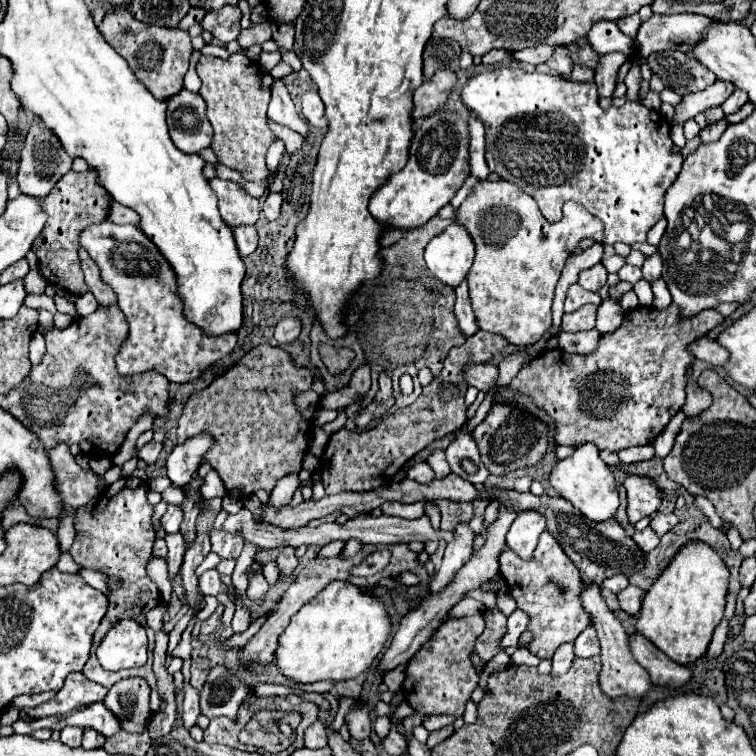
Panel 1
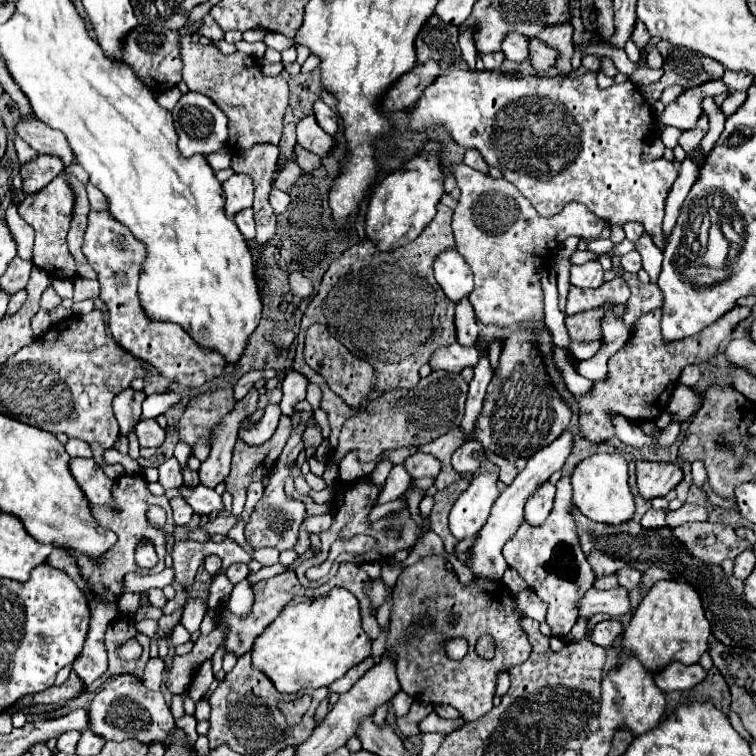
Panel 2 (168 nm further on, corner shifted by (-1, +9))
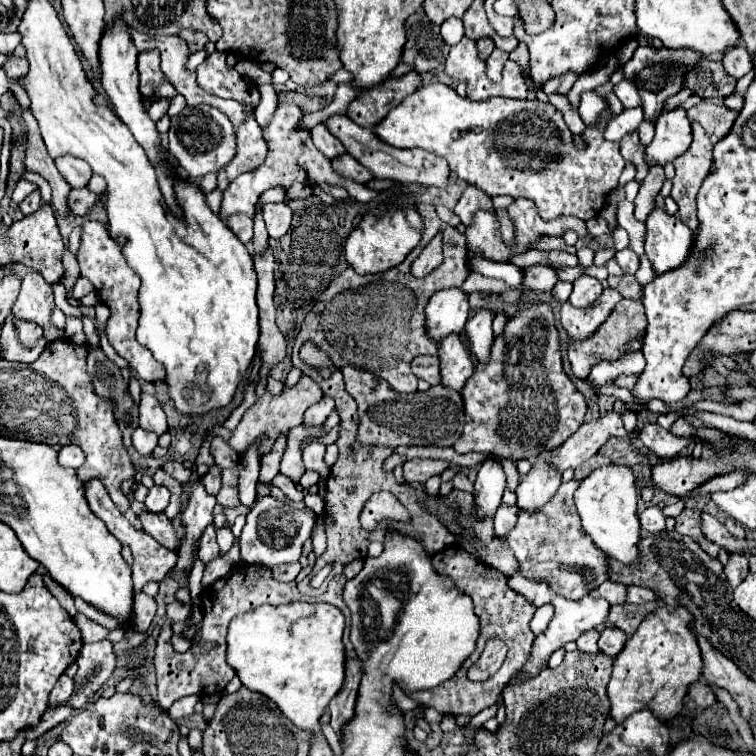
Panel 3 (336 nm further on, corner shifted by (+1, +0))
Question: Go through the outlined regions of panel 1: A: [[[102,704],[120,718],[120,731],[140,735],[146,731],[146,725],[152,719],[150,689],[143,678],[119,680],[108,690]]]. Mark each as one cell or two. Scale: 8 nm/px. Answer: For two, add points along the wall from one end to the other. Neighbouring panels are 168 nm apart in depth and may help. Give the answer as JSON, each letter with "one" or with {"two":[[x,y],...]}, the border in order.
{"A":"one"}

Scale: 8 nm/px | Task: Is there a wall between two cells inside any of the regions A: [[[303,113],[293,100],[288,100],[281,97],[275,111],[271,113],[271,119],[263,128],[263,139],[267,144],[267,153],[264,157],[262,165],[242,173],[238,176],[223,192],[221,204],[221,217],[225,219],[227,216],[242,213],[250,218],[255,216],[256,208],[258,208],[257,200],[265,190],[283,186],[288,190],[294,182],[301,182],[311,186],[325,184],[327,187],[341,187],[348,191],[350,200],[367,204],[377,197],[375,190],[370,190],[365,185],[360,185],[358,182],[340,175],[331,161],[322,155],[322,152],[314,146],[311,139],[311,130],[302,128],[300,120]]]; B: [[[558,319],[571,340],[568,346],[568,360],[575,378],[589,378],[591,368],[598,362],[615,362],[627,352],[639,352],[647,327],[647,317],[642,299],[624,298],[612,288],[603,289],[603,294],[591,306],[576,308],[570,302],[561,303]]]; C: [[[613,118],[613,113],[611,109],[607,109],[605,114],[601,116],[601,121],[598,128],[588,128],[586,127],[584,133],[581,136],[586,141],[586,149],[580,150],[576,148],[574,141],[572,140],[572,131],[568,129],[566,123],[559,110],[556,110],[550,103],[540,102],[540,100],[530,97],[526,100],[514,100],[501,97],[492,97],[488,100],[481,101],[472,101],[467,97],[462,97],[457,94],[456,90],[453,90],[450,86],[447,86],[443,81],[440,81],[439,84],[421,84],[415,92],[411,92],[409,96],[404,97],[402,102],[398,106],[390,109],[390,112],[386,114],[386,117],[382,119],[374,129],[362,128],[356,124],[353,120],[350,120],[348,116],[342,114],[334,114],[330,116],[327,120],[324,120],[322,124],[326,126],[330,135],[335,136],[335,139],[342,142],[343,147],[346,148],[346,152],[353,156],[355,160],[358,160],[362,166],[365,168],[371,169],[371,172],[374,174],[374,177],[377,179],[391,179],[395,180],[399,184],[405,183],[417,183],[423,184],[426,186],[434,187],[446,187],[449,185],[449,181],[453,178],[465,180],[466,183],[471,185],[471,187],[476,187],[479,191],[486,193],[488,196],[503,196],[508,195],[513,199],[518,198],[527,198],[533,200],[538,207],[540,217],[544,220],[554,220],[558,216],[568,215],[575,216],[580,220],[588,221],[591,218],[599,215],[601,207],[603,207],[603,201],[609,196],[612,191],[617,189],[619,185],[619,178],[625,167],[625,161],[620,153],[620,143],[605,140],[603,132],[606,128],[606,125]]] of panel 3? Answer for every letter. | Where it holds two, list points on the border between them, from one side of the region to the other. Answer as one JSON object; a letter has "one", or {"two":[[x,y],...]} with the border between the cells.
{"A":"one","B":{"two":[[623,297],[605,321],[591,335],[587,338],[572,341]]},"C":{"two":[[373,129],[374,134],[389,145],[419,147],[440,155],[453,175]]}}

